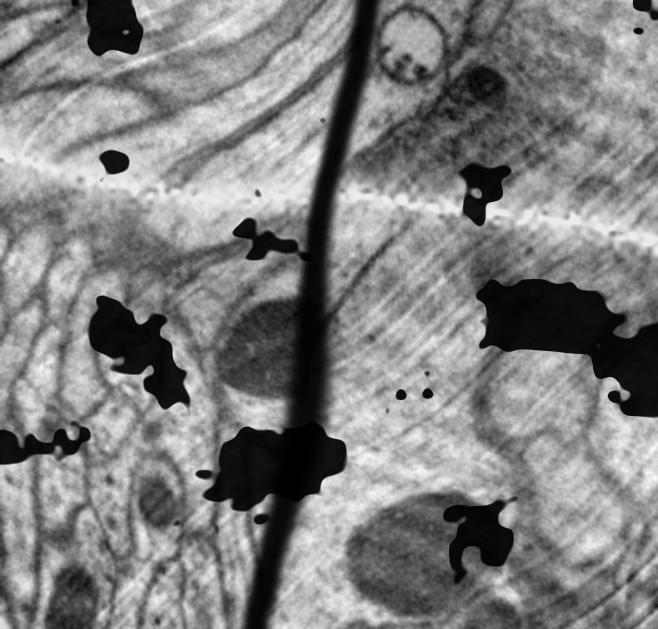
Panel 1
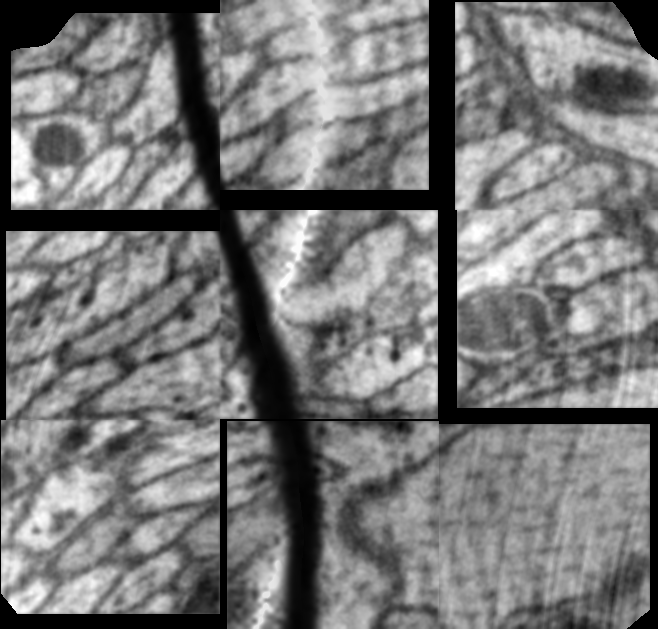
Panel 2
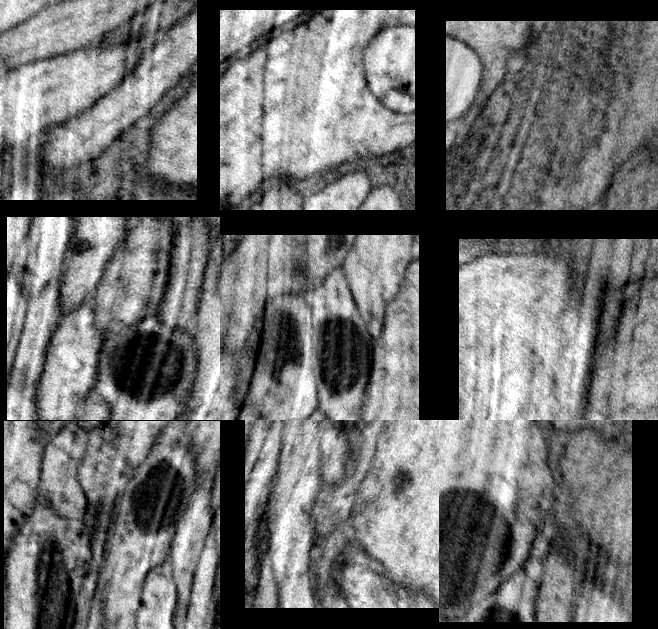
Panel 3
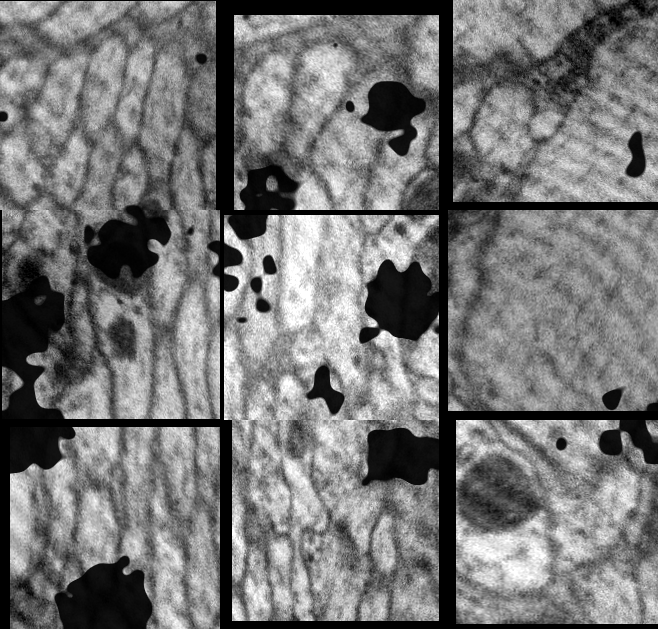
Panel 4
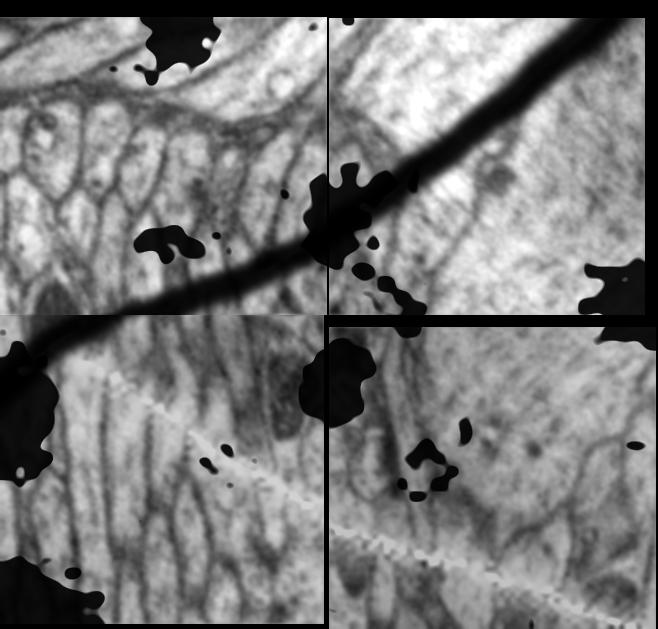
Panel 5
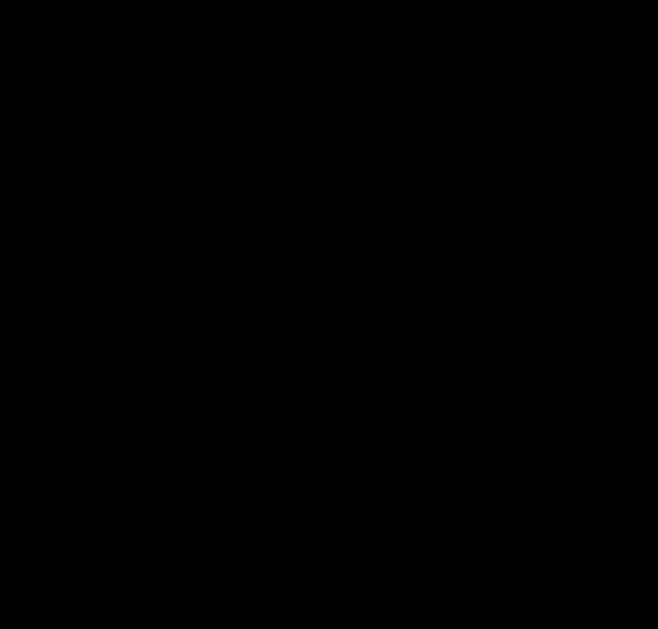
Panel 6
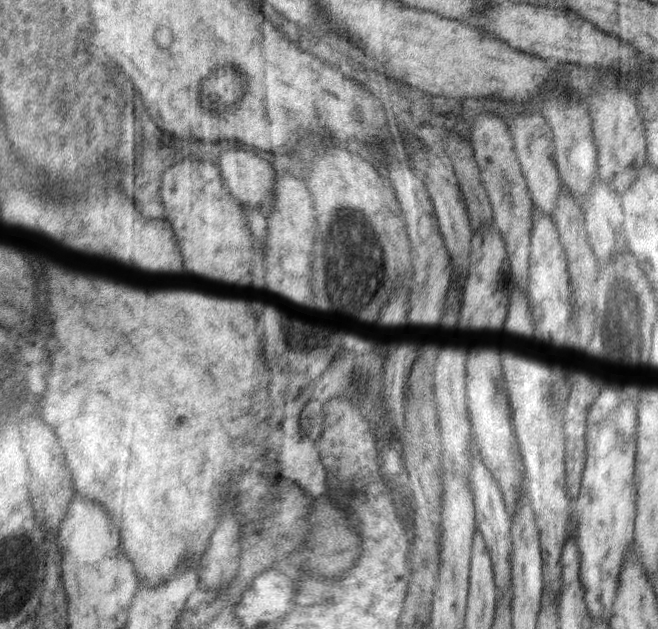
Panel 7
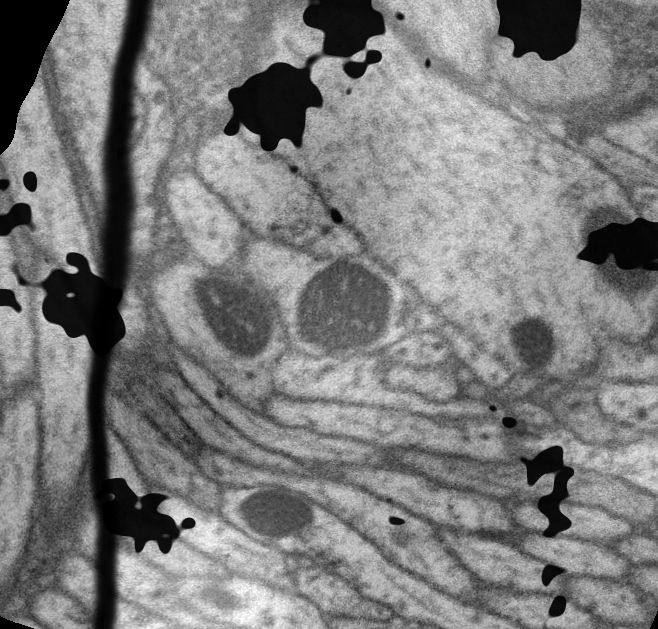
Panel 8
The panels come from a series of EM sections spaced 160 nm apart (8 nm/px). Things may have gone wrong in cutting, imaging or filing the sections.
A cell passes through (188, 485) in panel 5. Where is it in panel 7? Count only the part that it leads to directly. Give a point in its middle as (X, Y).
(483, 600)

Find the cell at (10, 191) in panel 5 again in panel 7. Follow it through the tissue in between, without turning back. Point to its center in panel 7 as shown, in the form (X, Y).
(647, 214)

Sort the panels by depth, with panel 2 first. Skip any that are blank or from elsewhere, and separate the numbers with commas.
2, 4, 5, 7, 8, 3, 1

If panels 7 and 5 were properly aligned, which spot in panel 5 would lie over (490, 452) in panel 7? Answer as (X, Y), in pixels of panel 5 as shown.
(148, 440)

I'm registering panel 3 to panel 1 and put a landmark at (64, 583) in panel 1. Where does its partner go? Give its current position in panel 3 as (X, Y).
(37, 597)

